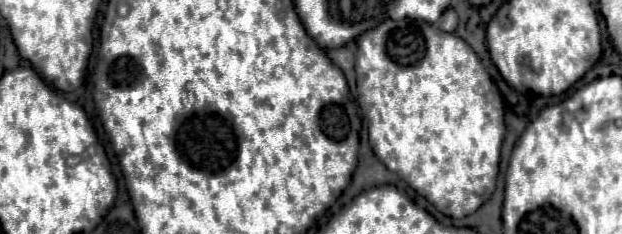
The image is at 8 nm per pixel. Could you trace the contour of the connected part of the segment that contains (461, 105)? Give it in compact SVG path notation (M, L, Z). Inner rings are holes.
M383 20L379 26L363 32L357 38L357 58L355 58L355 74L357 74L357 94L359 94L359 102L365 106L365 114L369 118L369 142L373 152L377 154L377 158L395 174L399 174L399 178L403 178L419 196L423 196L427 202L431 202L439 212L443 212L445 216L451 218L465 218L469 214L473 214L481 204L485 204L493 190L495 190L495 182L497 182L497 174L499 174L499 160L501 160L501 144L503 144L503 136L505 136L505 122L503 122L503 98L497 90L497 86L493 84L491 76L487 74L487 70L483 68L481 60L477 58L477 54L473 52L473 48L461 40L455 34L449 32L441 32L437 28L433 28L427 22L421 20Z

